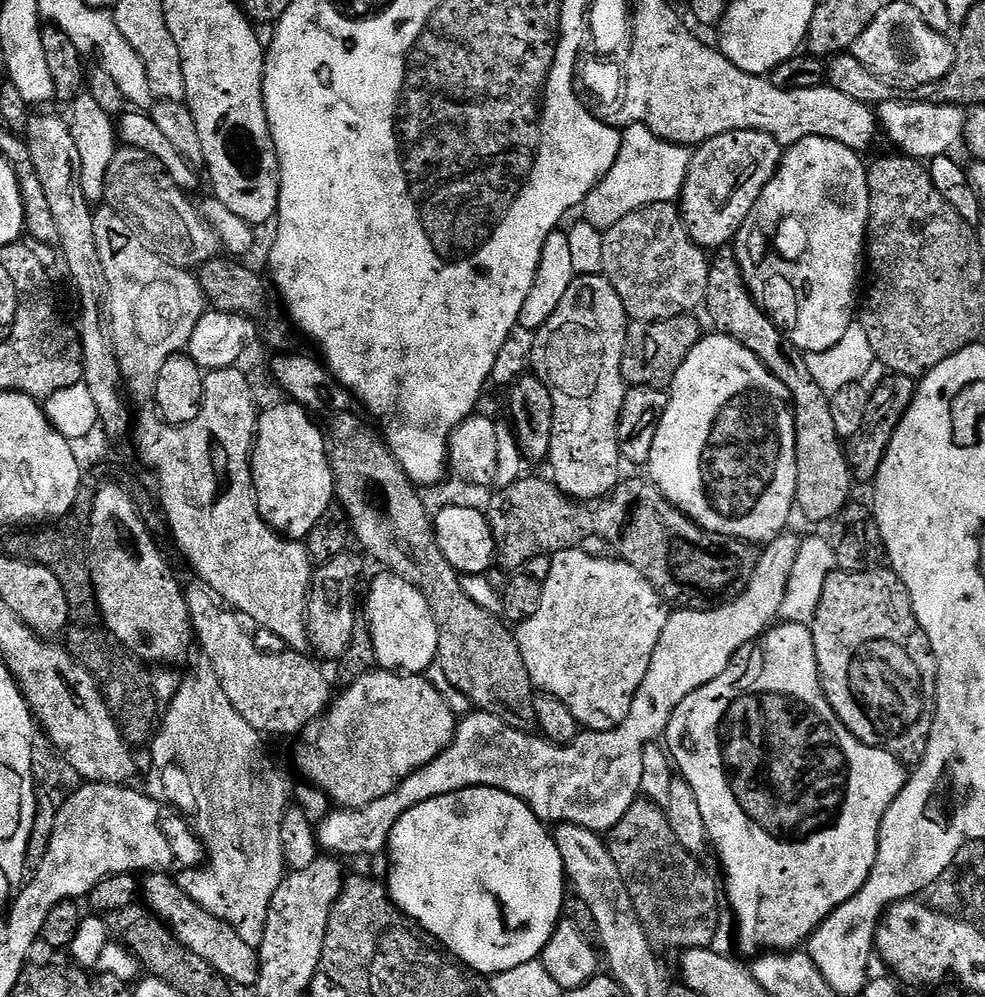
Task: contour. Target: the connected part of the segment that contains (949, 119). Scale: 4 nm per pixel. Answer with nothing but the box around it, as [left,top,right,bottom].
[878,100,966,162]

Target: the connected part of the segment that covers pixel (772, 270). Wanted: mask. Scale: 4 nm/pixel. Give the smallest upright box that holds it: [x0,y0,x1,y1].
[734,137,872,354]

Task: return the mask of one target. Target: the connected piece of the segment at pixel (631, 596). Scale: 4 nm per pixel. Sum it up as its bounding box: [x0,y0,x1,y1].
[514,547,670,732]

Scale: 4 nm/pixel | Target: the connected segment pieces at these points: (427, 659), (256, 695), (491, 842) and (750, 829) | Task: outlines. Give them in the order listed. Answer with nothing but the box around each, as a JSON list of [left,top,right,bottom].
[[368,574,439,676],[184,580,332,736],[386,788,566,978],[666,622,906,958]]

